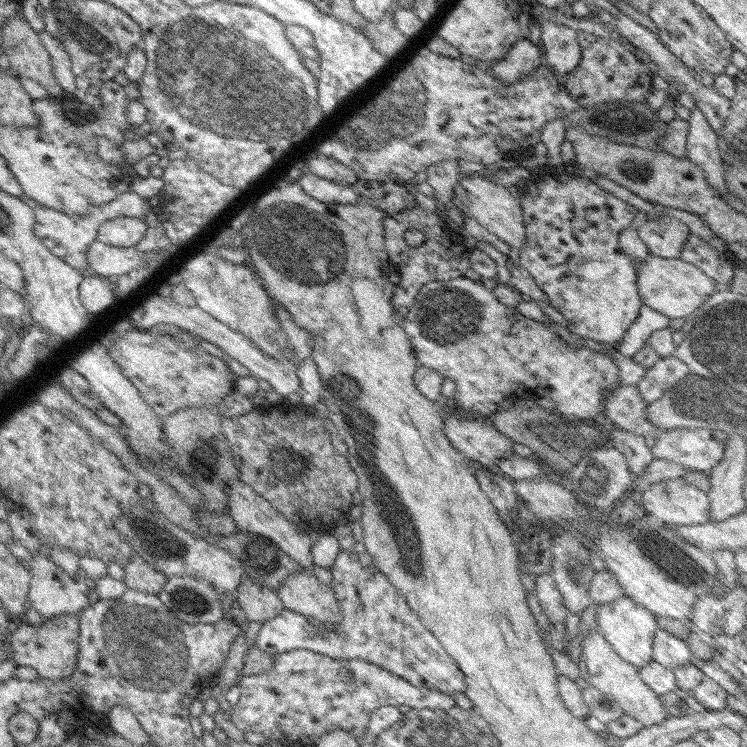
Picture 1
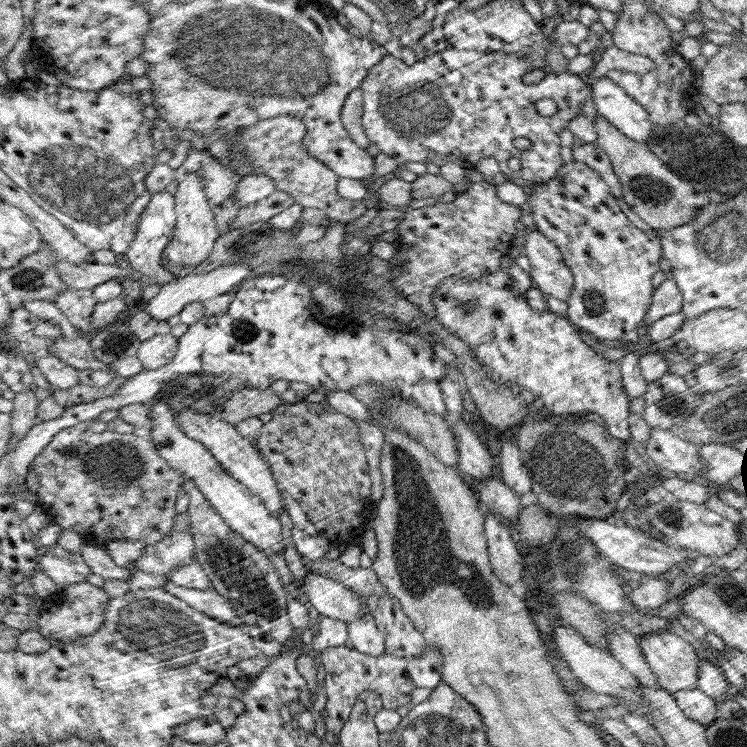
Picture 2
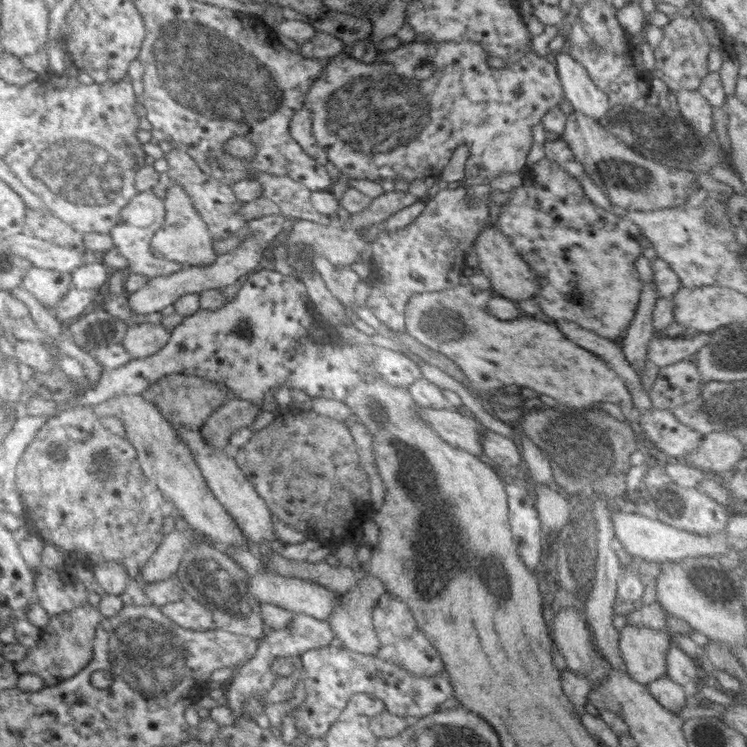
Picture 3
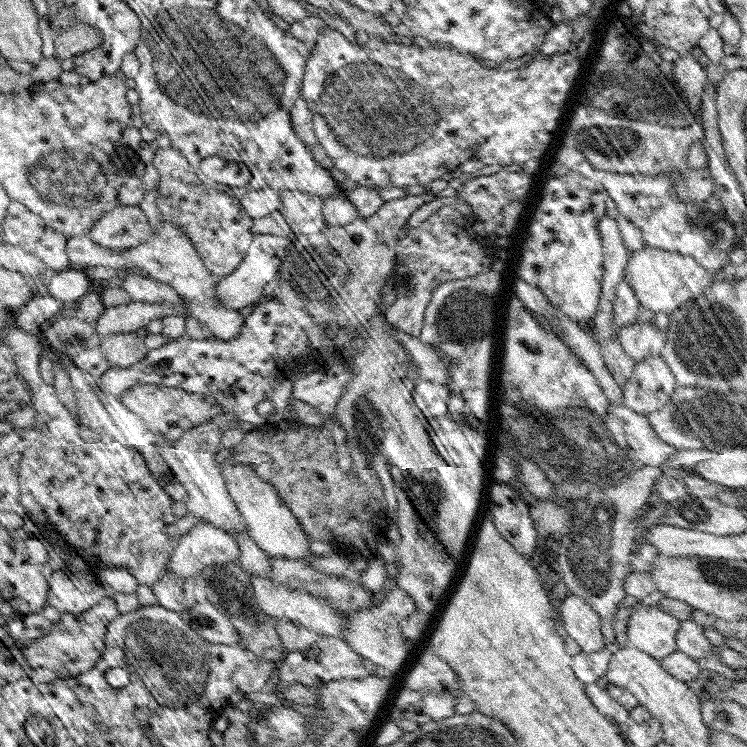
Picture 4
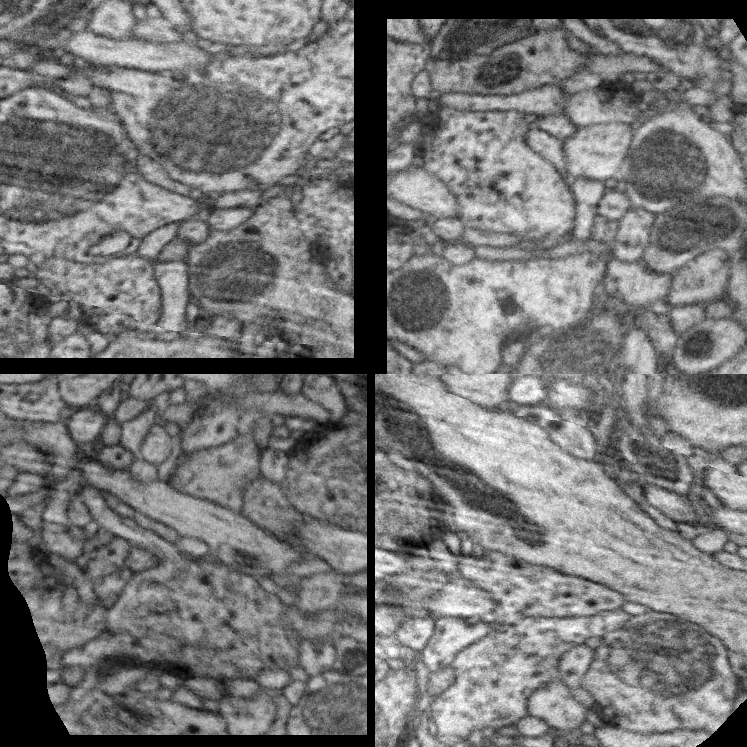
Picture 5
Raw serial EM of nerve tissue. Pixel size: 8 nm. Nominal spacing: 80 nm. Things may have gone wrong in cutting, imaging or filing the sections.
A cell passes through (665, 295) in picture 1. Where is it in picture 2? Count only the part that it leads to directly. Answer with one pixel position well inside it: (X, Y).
(715, 332)

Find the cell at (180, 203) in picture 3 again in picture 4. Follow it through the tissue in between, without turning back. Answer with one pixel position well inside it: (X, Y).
(172, 260)

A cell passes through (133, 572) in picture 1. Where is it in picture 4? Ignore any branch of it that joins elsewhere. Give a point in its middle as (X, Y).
(174, 592)

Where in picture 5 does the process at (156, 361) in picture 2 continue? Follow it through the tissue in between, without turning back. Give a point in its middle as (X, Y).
(157, 446)

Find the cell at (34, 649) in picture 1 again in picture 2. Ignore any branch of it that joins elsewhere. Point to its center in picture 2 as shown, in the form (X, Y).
(72, 614)

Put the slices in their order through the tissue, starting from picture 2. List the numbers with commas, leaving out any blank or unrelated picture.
2, 3, 4, 5, 1

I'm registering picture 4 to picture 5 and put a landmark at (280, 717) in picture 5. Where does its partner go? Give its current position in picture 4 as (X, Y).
(98, 612)

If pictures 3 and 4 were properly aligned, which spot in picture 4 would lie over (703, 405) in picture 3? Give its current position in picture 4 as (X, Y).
(690, 415)

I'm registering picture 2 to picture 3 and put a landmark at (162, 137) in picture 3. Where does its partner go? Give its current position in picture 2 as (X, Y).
(173, 133)

